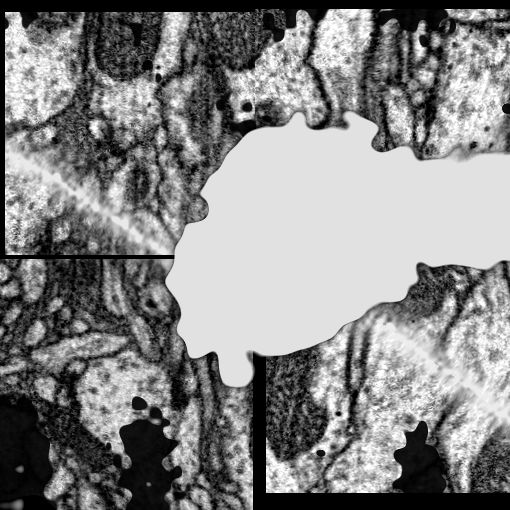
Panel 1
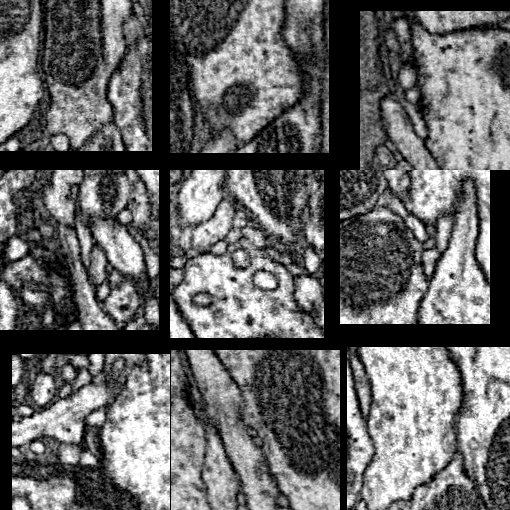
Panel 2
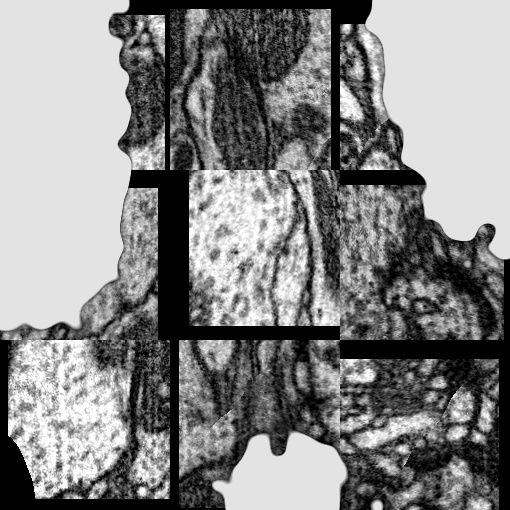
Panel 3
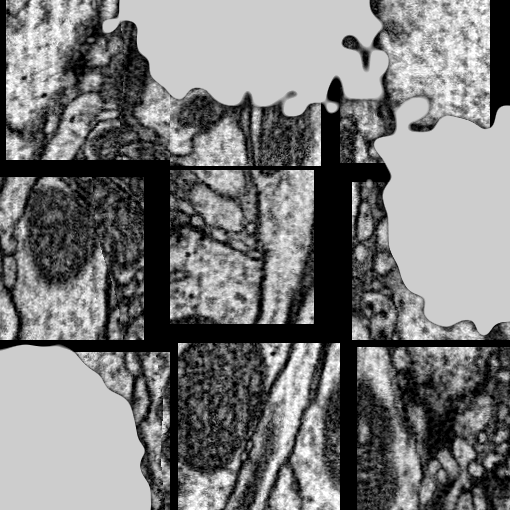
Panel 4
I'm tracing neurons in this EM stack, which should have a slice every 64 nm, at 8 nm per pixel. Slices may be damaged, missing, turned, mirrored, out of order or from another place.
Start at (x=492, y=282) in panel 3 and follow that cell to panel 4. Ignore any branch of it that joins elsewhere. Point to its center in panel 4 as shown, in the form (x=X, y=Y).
(x=383, y=264)

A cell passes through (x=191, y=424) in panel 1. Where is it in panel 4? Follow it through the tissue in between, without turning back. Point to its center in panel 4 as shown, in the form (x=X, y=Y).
(x=284, y=505)

